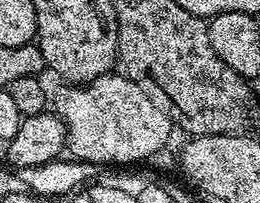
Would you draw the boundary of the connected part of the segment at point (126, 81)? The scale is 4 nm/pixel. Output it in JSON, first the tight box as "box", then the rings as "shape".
{"box":[54,74,174,165],"shape":[[[116,74],[103,75],[92,83],[65,86],[63,88],[65,91],[57,97],[54,111],[64,122],[64,128],[68,134],[66,151],[73,160],[97,165],[140,163],[143,159],[158,154],[167,145],[172,131],[174,132],[173,109],[166,93],[162,93],[162,89],[158,89],[158,85],[153,83],[147,88],[140,83],[135,83],[133,79],[128,78],[127,74]]]}

